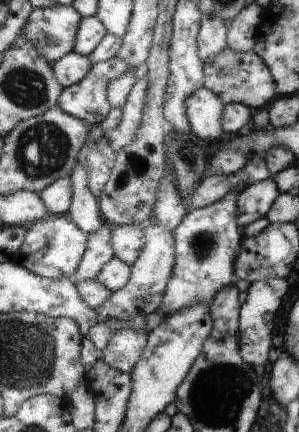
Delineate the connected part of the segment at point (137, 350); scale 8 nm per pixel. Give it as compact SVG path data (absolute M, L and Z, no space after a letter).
M124 329L112 338L105 351L105 359L112 367L133 374L149 342L150 332L146 329Z

